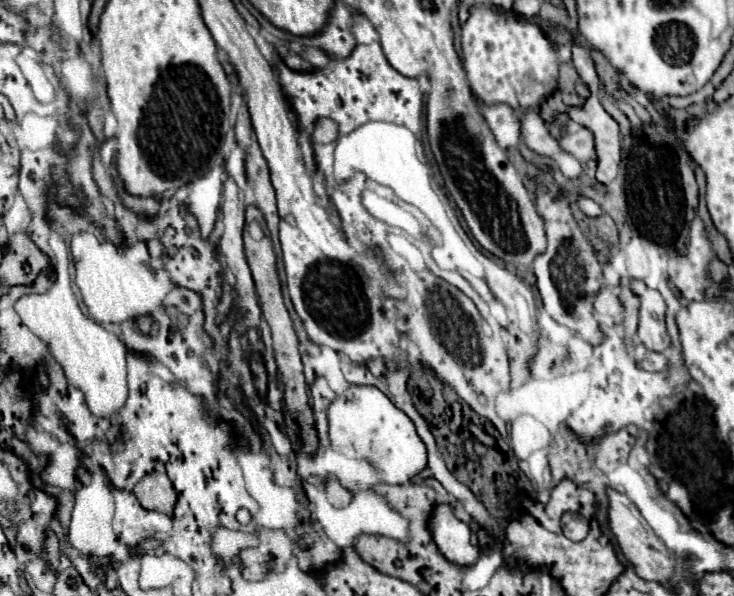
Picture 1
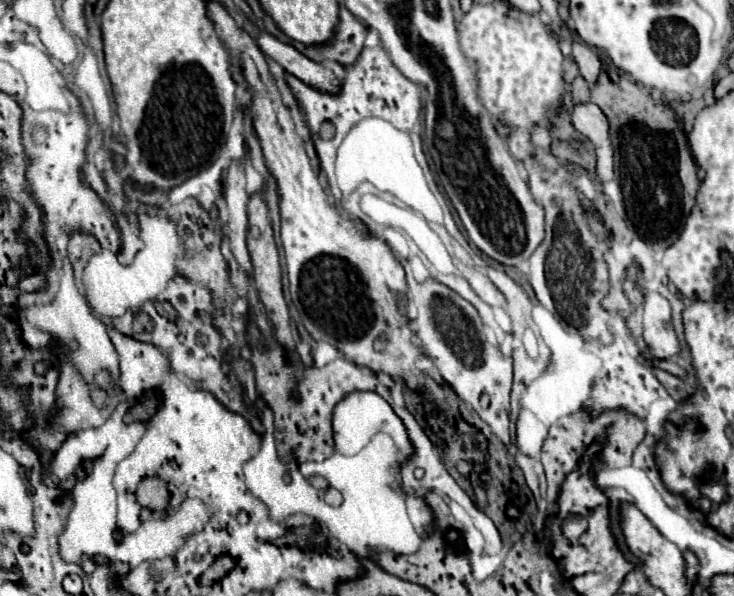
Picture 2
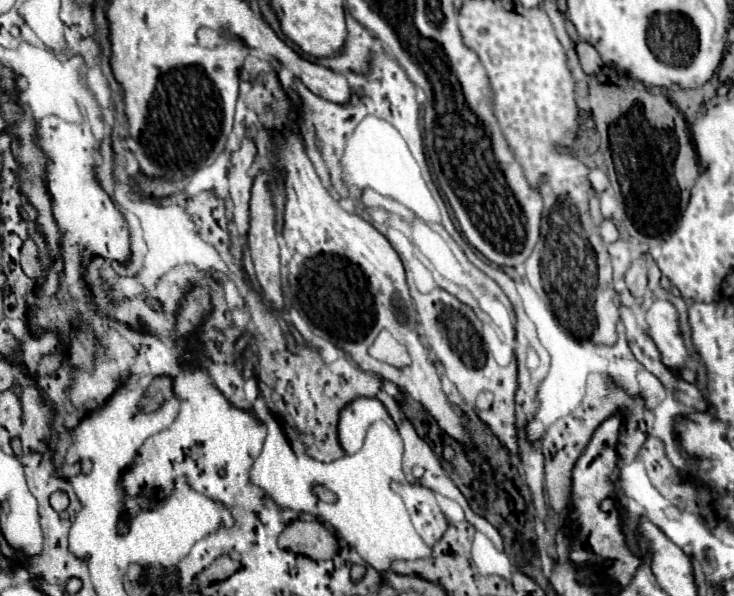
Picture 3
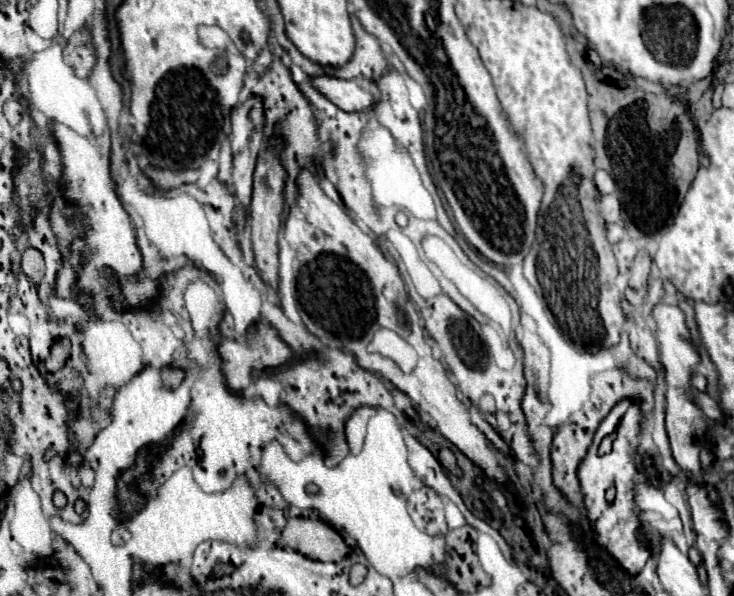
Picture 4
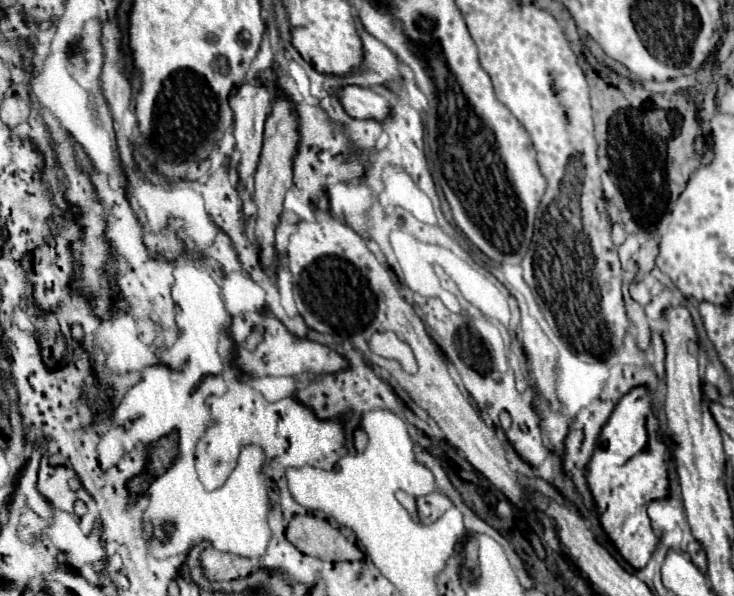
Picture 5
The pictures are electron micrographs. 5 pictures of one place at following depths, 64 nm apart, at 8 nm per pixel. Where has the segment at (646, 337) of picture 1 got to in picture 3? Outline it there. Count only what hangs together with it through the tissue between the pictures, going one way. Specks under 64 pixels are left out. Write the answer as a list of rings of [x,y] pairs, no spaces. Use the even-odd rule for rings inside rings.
[[[654,298],[646,312],[646,322],[648,322],[648,336],[654,340],[662,364],[668,366],[672,372],[676,372],[676,368],[680,368],[688,358],[688,352],[680,336],[678,314],[674,306],[668,300]]]

